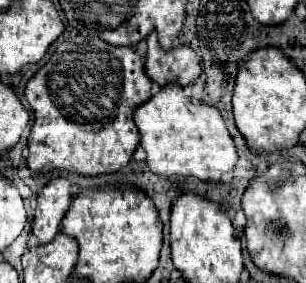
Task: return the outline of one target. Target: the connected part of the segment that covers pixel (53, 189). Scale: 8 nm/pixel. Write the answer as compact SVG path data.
M65 176L51 178L37 196L35 222L31 232L37 236L39 244L47 244L61 230L61 218L71 204L71 182Z

